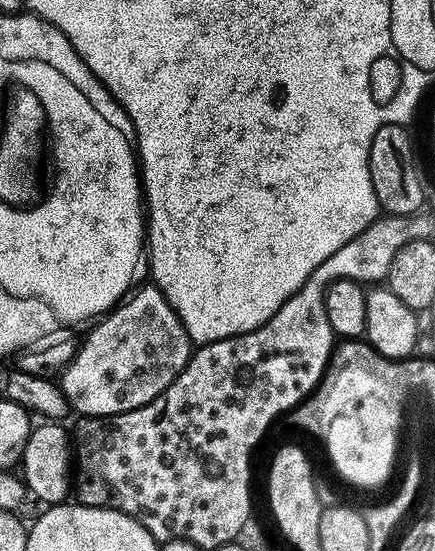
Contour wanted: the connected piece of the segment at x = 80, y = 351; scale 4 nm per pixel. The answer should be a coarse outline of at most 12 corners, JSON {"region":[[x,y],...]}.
{"region":[[137,285],[59,375],[77,415],[142,408],[194,344]]}

